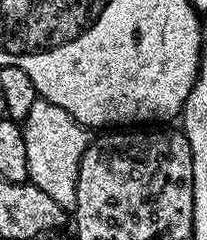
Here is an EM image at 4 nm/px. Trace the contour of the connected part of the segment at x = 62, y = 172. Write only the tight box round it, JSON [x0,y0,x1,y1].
[22,98,90,210]

